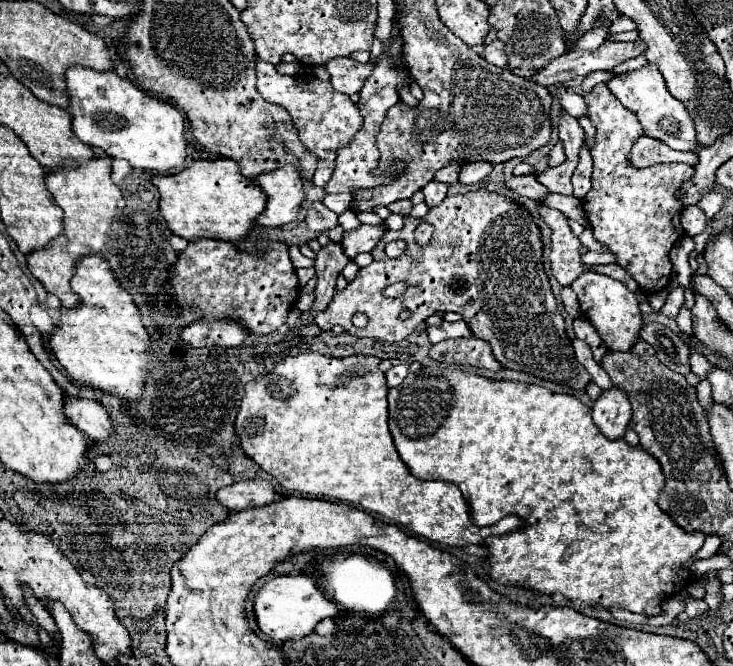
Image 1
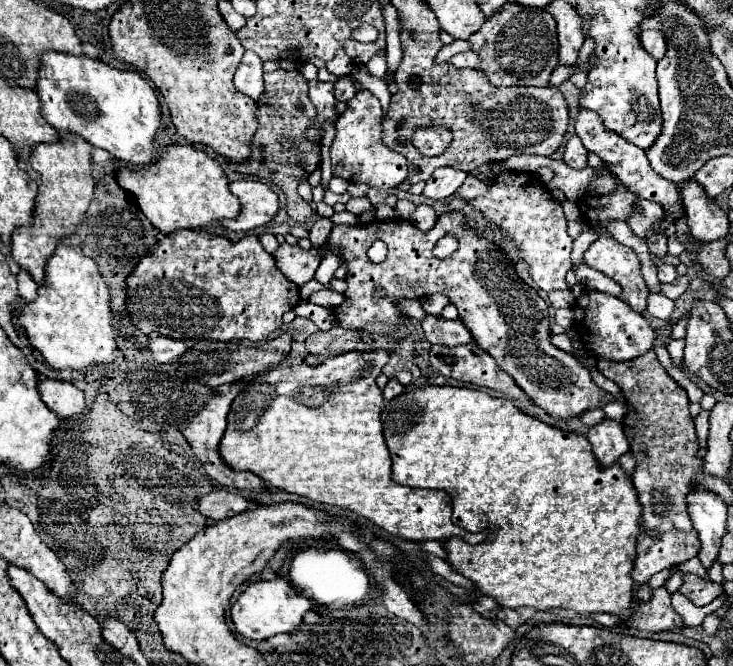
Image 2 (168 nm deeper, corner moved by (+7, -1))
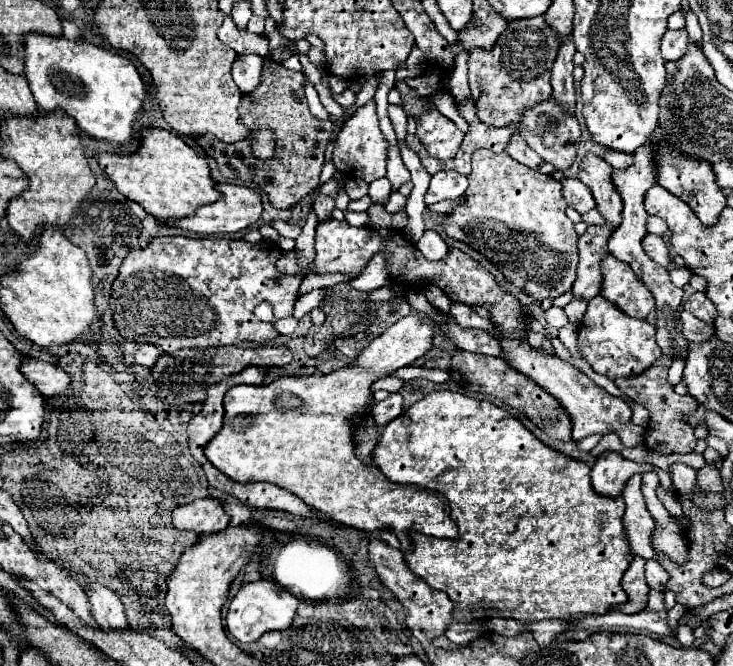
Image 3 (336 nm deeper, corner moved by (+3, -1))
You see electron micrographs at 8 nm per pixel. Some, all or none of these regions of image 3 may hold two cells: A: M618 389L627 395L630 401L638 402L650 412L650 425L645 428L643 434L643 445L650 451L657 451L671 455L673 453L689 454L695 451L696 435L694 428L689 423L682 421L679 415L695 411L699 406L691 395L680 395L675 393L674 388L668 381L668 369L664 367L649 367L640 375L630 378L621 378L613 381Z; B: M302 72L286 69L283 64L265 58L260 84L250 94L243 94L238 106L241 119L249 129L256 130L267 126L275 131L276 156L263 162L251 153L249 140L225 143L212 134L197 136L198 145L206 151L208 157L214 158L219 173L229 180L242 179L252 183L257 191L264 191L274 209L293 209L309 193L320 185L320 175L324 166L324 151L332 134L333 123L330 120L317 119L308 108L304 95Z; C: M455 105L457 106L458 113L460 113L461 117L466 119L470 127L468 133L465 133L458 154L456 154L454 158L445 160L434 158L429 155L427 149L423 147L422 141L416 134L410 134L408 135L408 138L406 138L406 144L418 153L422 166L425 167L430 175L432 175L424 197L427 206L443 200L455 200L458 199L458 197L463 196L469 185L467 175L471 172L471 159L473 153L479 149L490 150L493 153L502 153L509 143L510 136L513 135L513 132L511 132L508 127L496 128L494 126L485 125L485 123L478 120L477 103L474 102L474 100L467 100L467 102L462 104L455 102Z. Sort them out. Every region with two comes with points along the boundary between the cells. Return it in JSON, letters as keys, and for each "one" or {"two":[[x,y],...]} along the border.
{"A":"one","B":"one","C":{"two":[[432,175],[438,170],[455,170],[466,176]]}}

